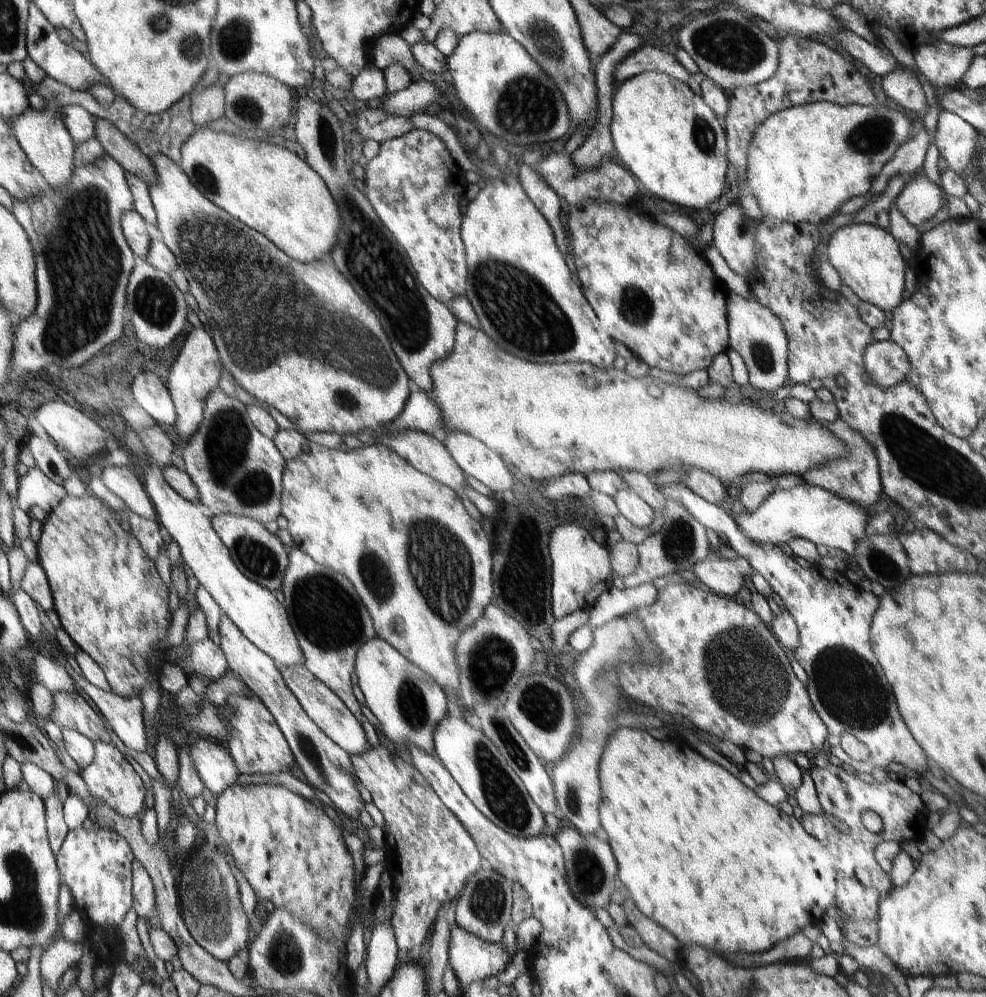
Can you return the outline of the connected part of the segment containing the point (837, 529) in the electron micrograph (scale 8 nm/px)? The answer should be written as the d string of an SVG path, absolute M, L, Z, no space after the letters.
M803 481L790 490L777 488L754 512L742 512L734 522L752 542L772 542L782 546L790 538L803 538L816 546L835 548L852 556L856 542L866 535L868 520L869 516L862 506Z

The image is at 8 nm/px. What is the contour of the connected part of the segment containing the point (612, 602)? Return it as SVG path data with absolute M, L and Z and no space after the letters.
M641 584L624 590L619 590L611 585L606 592L602 592L596 598L594 606L588 609L589 621L587 625L591 629L598 628L616 616L626 614L628 610L654 604L656 598L658 598L658 590L653 584Z

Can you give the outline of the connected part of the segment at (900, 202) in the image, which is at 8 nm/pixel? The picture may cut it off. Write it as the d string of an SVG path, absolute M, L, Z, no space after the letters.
M922 171L912 174L912 180L904 184L902 192L896 199L898 212L912 223L918 226L930 218L944 206L944 192L937 184Z

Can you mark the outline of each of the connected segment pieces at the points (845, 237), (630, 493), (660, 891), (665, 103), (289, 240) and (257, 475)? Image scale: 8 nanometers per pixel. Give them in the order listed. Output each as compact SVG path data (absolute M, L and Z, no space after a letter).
M837 223L828 242L826 259L832 264L841 280L860 300L870 302L878 306L880 310L892 310L900 304L904 294L904 274L908 265L913 264L913 258L909 257L902 245L885 230L872 224Z
M624 488L613 496L620 514L638 528L648 528L654 520L653 508L632 489Z
M620 728L610 734L606 740L600 757L598 774L602 794L599 808L602 836L610 845L616 859L617 876L630 893L635 907L644 916L651 918L664 930L670 932L682 944L698 945L709 951L719 952L721 955L730 952L750 954L766 952L778 942L800 933L808 924L819 924L822 914L826 913L830 905L835 904L836 868L830 850L808 834L796 817L787 815L778 807L764 802L760 796L721 765L706 760L691 748L684 748L679 741L665 742L655 739L641 728Z
M642 72L616 86L610 134L620 162L654 198L704 210L720 198L730 166L726 133L701 96L664 72Z
M206 128L186 138L180 154L182 172L202 196L257 230L286 256L308 264L336 246L342 228L338 206L303 156L270 142Z
M220 387L212 390L204 402L204 420L192 438L183 445L186 474L194 481L200 494L201 507L207 515L232 514L248 517L260 524L276 521L281 514L282 472L286 460L271 438L260 434L248 418L246 406L236 397L225 394Z

